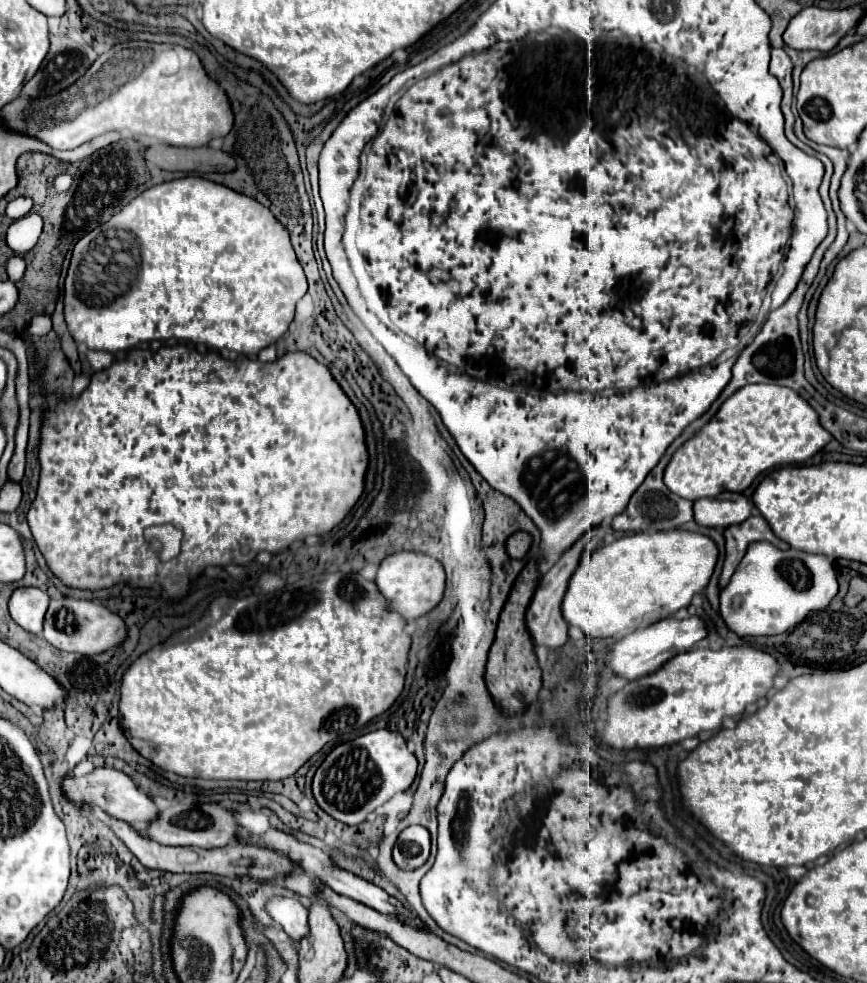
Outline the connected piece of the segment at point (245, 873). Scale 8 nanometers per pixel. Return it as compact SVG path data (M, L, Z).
M111 819L111 829L117 833L117 837L133 851L133 855L149 869L161 869L161 871L171 871L171 873L215 873L215 875L225 875L225 877L255 877L255 879L273 879L277 875L289 875L293 871L301 871L299 867L293 865L285 855L277 855L277 851L269 851L263 847L255 845L229 845L229 847L217 847L217 849L201 849L201 847L165 847L155 841L143 839L137 835L133 827L129 827L123 821Z

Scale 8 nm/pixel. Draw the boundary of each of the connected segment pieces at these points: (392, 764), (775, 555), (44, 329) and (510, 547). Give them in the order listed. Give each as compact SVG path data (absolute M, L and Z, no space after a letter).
M387 729L357 737L335 747L313 777L313 795L323 811L345 825L359 825L395 793L407 791L417 775L417 757L407 749L405 739Z
M751 543L729 585L721 591L721 617L741 637L777 635L801 623L809 611L825 609L837 595L839 583L833 561L799 549L781 551L771 543Z
M37 315L33 317L27 333L31 337L39 337L39 335L47 335L51 331L51 317L49 315Z
M517 531L515 535L511 535L507 539L507 553L513 559L523 559L527 549L529 549L529 545L531 545L531 535L525 533L525 531Z

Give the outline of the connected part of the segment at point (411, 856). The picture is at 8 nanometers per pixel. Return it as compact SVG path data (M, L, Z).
M411 825L403 829L395 841L393 849L393 861L401 859L397 863L409 861L409 869L421 867L429 857L429 831L421 825Z

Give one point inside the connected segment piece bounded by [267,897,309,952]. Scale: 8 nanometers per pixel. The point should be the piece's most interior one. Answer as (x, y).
(288, 911)

